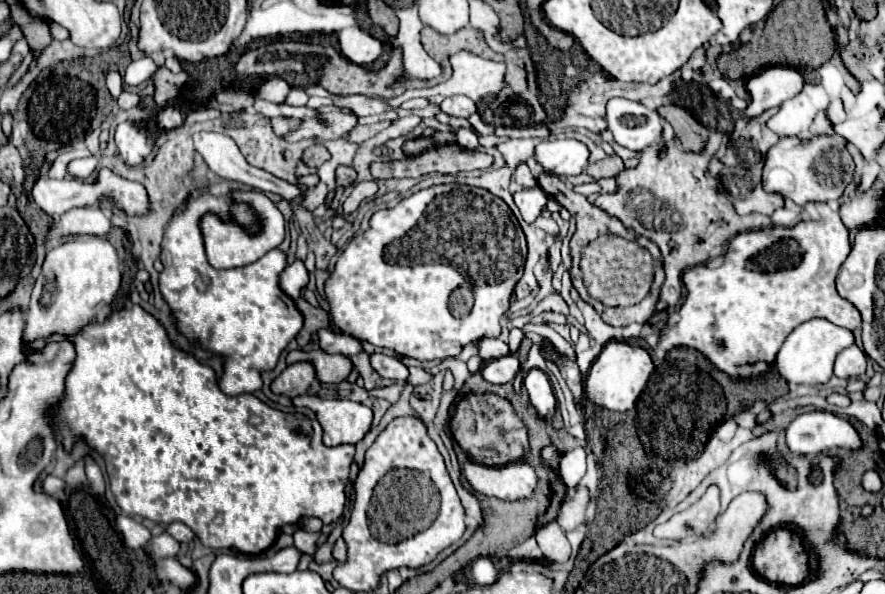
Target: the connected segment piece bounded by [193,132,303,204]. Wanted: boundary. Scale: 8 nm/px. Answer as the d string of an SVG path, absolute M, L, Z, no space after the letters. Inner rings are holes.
M197 132L197 134L193 136L193 140L195 140L195 150L205 158L205 162L209 164L209 168L211 168L217 176L221 176L221 179L227 186L230 186L231 182L235 182L238 183L238 188L240 189L244 187L250 189L251 187L255 188L255 190L261 190L261 192L273 192L273 194L279 194L279 196L281 196L283 200L287 200L289 204L297 204L297 202L303 200L303 192L301 192L299 186L295 186L295 184L291 184L291 182L287 182L287 180L275 178L273 174L251 166L251 164L243 158L243 154L239 152L237 144L235 144L229 136L217 134L217 132Z

